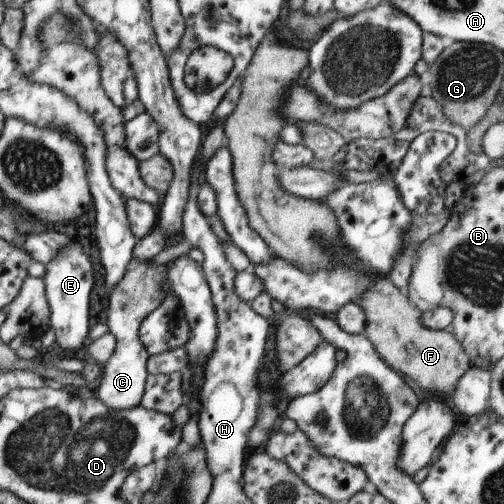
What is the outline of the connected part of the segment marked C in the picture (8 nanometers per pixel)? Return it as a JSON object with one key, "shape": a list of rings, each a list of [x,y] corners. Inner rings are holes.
{"shape":[[[131,258],[127,274],[113,292],[110,293],[110,306],[107,322],[110,332],[117,338],[117,348],[113,358],[102,366],[102,377],[98,385],[98,397],[113,410],[137,408],[142,404],[148,379],[149,350],[141,340],[141,325],[147,316],[155,312],[166,299],[163,292],[163,274],[168,266],[155,265],[152,260],[143,262]]]}

